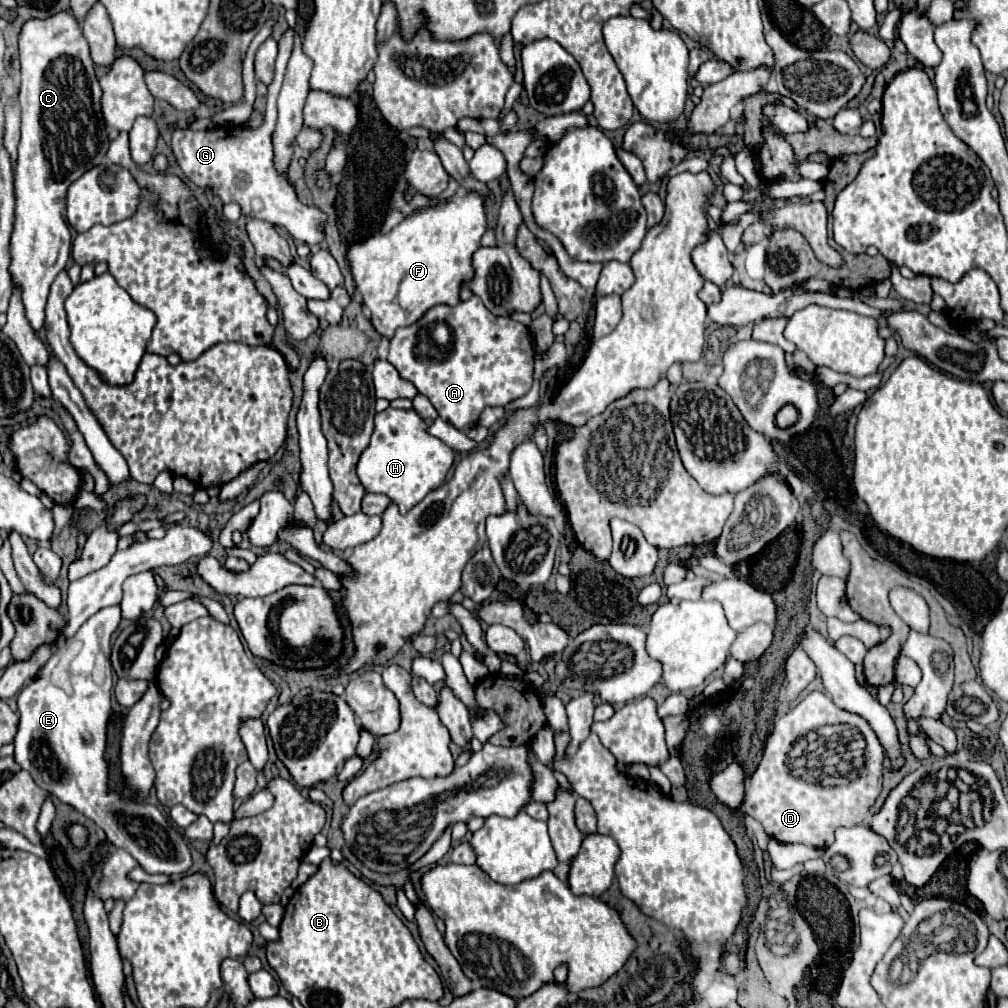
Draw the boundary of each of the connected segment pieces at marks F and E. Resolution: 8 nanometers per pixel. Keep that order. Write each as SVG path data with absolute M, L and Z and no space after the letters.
M478 191L456 193L442 203L422 209L420 213L406 217L388 235L372 235L362 243L354 243L346 251L348 265L352 269L354 283L364 297L364 305L372 313L372 325L384 337L392 337L398 327L416 323L434 305L460 303L460 291L474 279L472 255L482 247L480 239L488 229L484 211L484 195Z
M106 607L92 615L74 637L66 639L62 649L58 645L56 653L48 659L48 663L40 669L40 675L18 693L18 735L14 739L14 761L26 769L34 783L40 785L50 795L58 797L62 803L72 805L82 815L92 819L98 827L104 829L108 841L128 851L138 865L150 875L186 875L192 867L192 853L188 843L178 829L170 825L170 821L154 807L132 801L122 801L116 791L108 791L108 763L104 759L106 747L106 725L110 717L110 701L112 701L112 667L110 667L110 637L120 623L120 607Z

